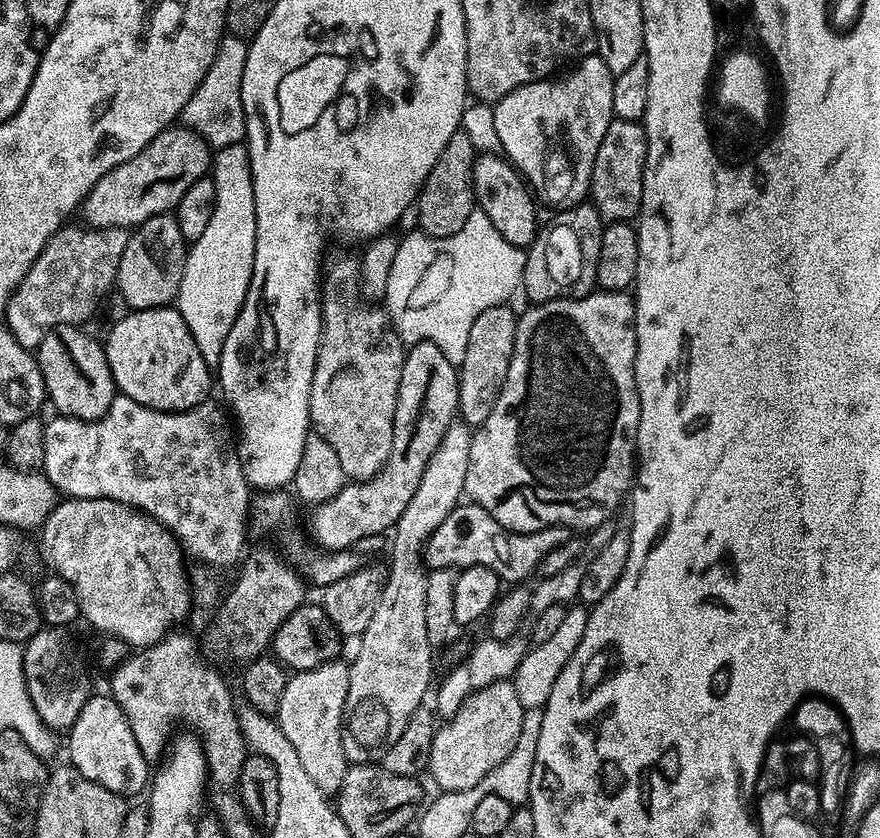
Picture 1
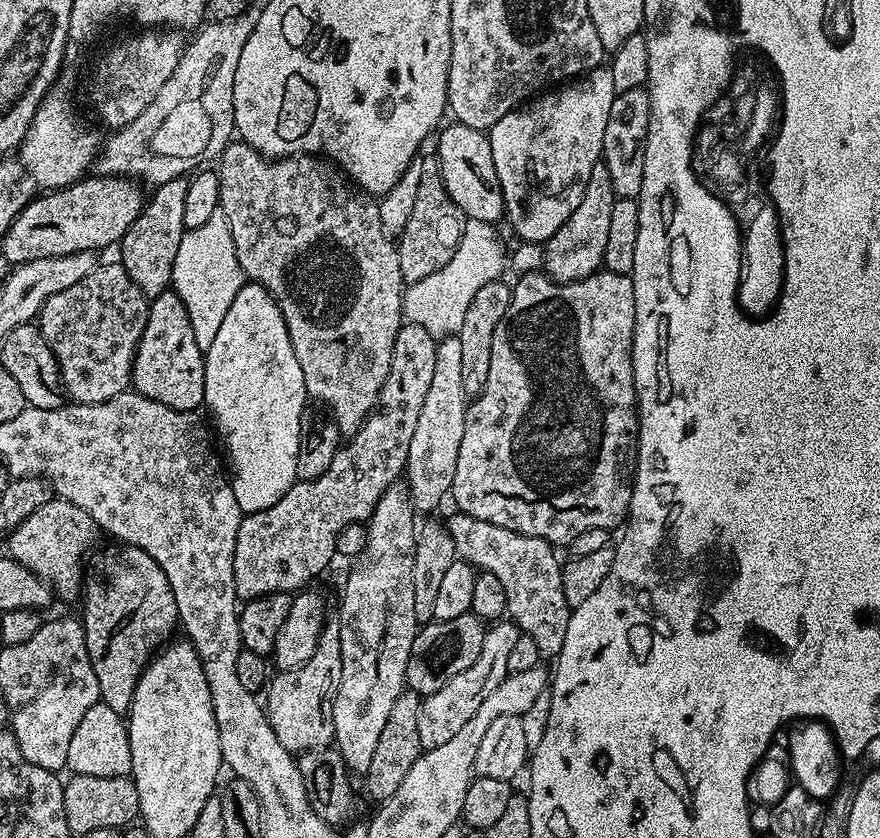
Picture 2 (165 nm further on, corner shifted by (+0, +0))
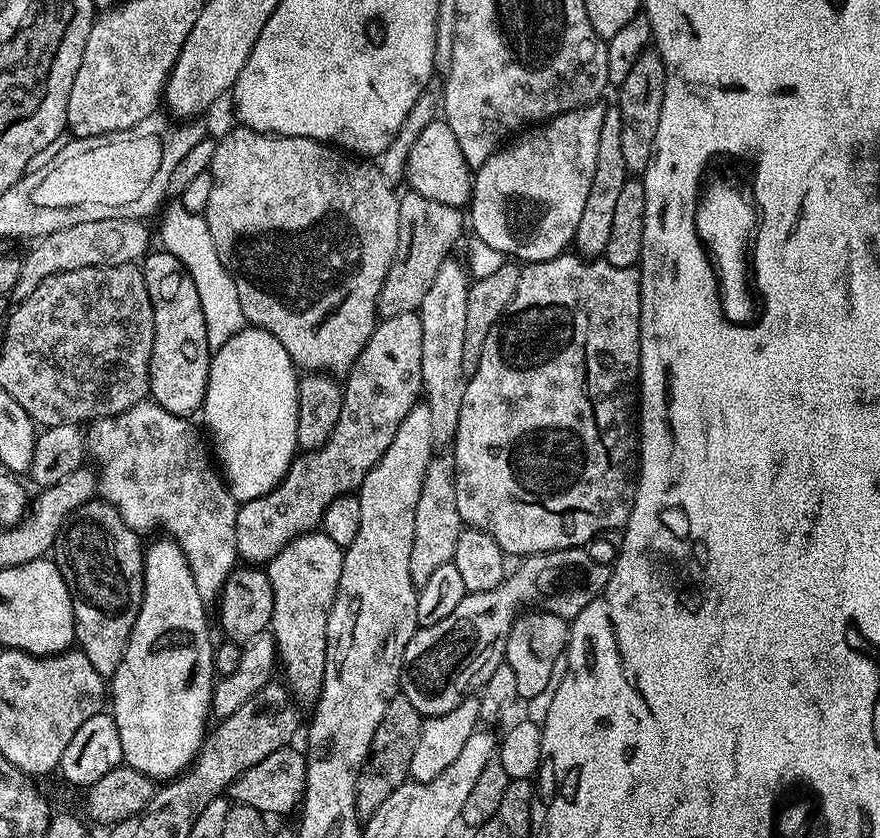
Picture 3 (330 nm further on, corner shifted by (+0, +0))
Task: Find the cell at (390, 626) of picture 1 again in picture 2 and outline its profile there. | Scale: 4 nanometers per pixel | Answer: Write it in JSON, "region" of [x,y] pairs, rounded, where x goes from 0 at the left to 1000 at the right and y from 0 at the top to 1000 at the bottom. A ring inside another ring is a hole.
{"region":[[[522,400],[503,402],[495,413],[489,467],[484,469],[484,480],[480,480],[470,523],[466,523],[461,586],[474,612],[494,612],[491,610],[513,588],[516,556],[520,556],[520,532],[525,532],[525,513],[530,513],[533,481],[530,465],[525,465],[525,408]]]}

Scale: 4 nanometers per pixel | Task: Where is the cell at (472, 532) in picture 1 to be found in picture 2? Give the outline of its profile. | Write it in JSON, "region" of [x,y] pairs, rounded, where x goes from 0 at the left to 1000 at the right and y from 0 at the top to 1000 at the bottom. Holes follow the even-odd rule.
{"region":[[[525,610],[517,615],[508,617],[507,624],[511,642],[516,642],[519,665],[544,681],[561,685],[561,690],[570,695],[570,704],[575,704],[576,734],[581,743],[607,764],[615,784],[634,783],[639,766],[643,766],[643,747],[650,736],[650,727],[639,704],[639,673],[632,669],[633,655],[616,642],[548,623]]]}

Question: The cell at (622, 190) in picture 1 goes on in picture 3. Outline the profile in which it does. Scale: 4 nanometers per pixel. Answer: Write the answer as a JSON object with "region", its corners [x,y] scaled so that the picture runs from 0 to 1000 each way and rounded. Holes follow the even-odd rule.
{"region":[[[738,60],[720,74],[711,98],[702,103],[705,121],[702,128],[707,136],[707,189],[715,206],[731,208],[741,191],[741,175],[748,160],[748,141],[752,136],[752,117],[757,103],[757,84],[749,62]]]}

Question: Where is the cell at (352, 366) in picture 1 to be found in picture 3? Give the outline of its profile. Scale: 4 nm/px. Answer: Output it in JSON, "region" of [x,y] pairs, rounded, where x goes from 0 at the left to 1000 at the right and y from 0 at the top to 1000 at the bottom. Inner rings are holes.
{"region":[[[267,152],[245,167],[239,202],[243,227],[239,227],[239,241],[234,241],[234,251],[230,257],[234,270],[239,272],[239,285],[243,289],[243,298],[248,301],[252,317],[257,317],[257,322],[266,332],[266,341],[270,341],[270,360],[275,360],[277,381],[285,390],[311,399],[311,403],[320,408],[325,422],[330,422],[338,440],[374,446],[394,445],[430,385],[427,353],[434,346],[434,337],[439,337],[439,327],[452,298],[455,234],[445,230],[449,229],[447,221],[441,218],[426,195],[414,189],[401,189],[369,172],[367,167],[342,162],[311,162],[303,158],[291,158],[288,153]]]}

